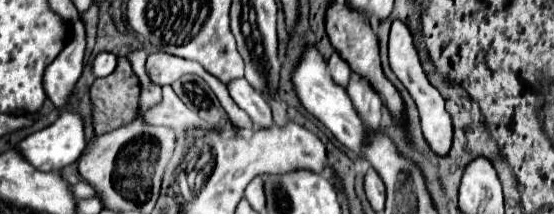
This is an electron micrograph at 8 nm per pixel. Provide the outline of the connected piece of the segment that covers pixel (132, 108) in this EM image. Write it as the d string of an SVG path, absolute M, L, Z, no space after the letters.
M127 57L119 59L119 65L111 75L93 83L91 101L95 105L95 133L99 135L131 123L137 117L139 79Z

